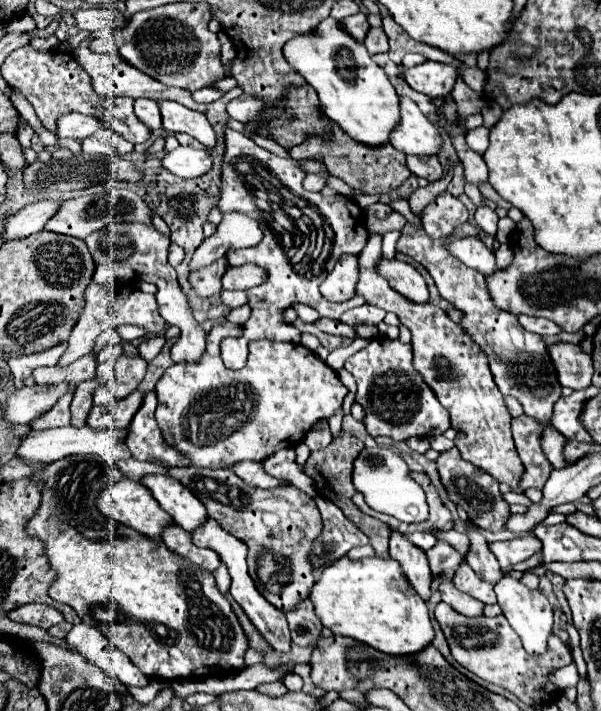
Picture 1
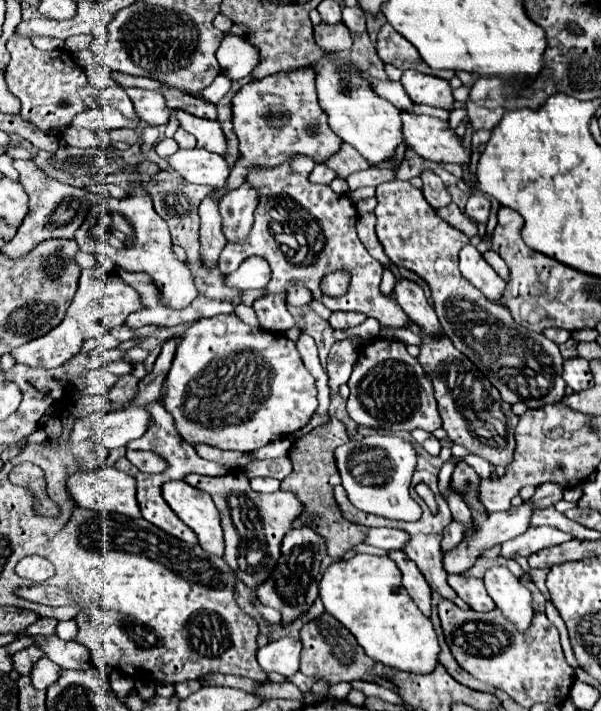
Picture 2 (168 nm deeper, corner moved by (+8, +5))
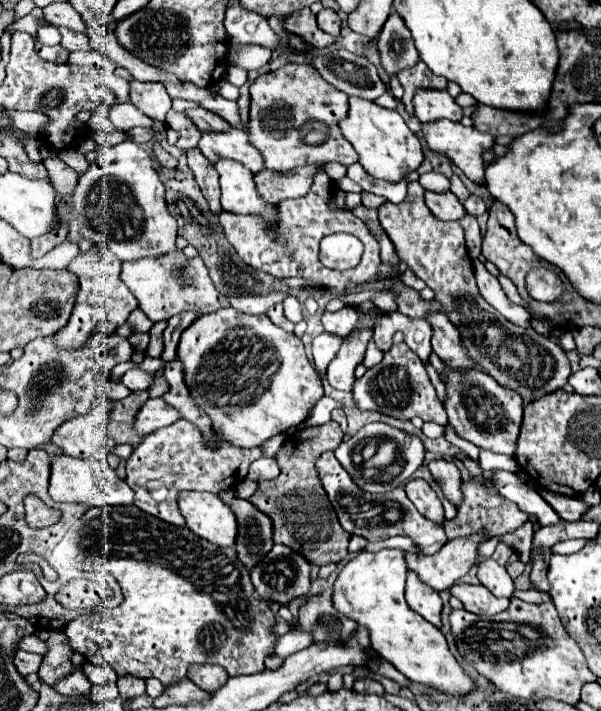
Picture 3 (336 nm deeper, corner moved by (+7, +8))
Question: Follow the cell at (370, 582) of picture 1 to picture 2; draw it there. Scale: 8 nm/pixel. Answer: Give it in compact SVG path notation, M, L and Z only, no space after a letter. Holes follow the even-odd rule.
M356 555L350 561L336 561L324 571L318 587L324 609L352 631L374 661L410 673L434 669L440 653L434 627L404 589L400 569L390 557Z

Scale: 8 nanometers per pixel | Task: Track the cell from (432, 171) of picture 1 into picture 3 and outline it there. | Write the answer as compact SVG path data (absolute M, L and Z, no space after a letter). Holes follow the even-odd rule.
M425 192L425 204L431 210L431 214L443 222L449 222L449 220L457 222L467 214L463 204L457 200L453 192L445 192L445 194Z

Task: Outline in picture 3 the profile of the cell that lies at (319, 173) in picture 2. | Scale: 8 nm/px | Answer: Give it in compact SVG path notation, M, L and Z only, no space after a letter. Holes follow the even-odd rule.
M327 162L325 172L327 172L327 176L329 176L331 180L339 180L339 178L343 178L343 176L347 174L347 166L343 166L343 164L339 164L339 162Z

